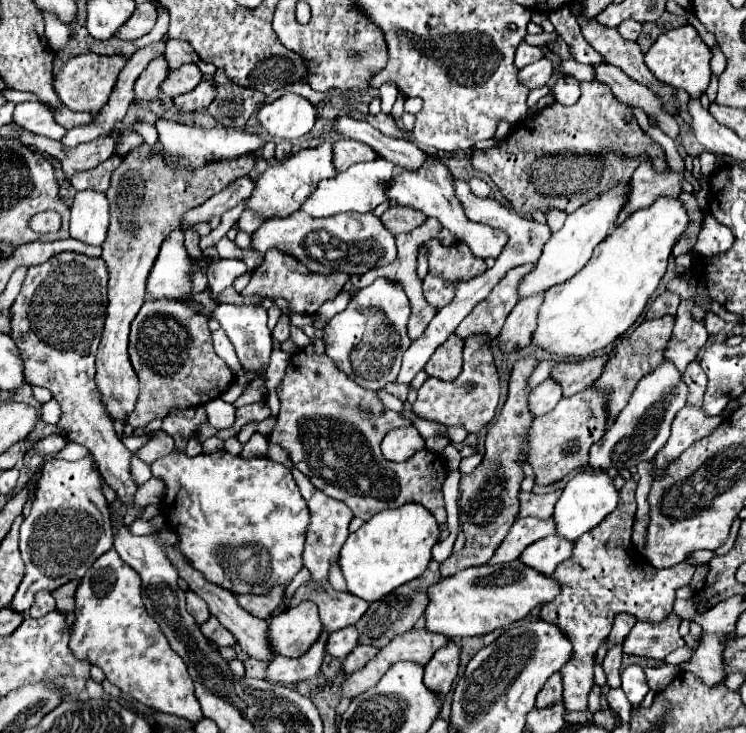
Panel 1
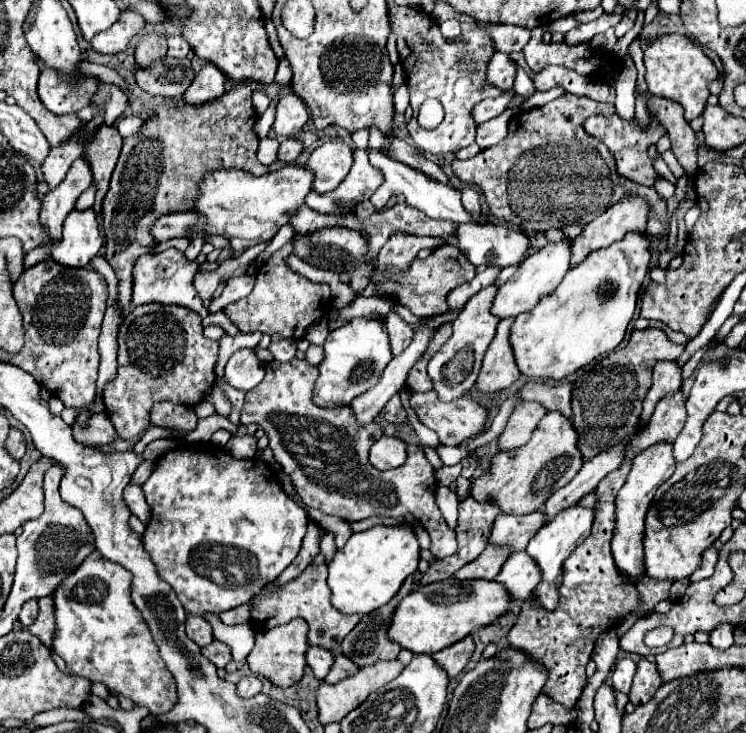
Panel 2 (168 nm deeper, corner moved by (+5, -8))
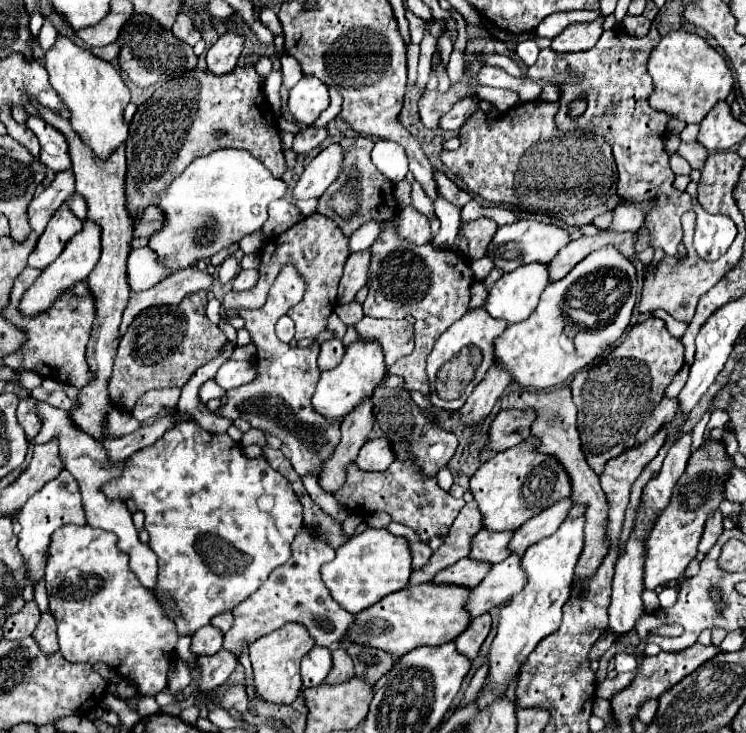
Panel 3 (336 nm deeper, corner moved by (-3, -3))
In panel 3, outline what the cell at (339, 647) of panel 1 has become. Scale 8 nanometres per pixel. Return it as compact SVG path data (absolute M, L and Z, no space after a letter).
M313 647L301 661L303 687L317 687L331 671L331 651L327 647Z

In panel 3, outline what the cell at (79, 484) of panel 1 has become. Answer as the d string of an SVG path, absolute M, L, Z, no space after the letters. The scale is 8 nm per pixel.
M61 471L59 477L49 481L41 491L37 491L29 501L23 505L17 521L21 523L21 533L19 533L19 551L27 559L27 567L31 573L33 583L43 577L45 571L45 561L47 561L47 547L51 541L51 535L55 529L63 525L85 525L85 513L81 505L81 491L77 487L77 481L69 471Z

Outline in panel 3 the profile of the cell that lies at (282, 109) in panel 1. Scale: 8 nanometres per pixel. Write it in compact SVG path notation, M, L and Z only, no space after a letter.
M303 75L301 81L289 91L289 111L301 125L311 125L321 111L329 105L327 87L317 79Z

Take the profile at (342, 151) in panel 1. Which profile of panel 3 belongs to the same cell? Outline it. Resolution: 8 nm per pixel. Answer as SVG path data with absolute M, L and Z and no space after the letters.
M337 143L323 149L303 171L293 187L295 199L319 199L341 171L341 147Z

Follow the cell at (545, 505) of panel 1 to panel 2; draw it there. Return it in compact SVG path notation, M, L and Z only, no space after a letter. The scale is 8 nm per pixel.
M537 510L525 516L509 516L509 514L499 514L493 530L491 530L491 544L507 544L513 552L525 550L525 546L529 544L529 540L533 538L533 534L537 534L537 530L545 524L545 512Z

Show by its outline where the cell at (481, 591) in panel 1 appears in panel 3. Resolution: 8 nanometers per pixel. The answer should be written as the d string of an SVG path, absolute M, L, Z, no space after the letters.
M407 585L401 591L395 591L393 595L387 595L381 599L381 603L375 603L375 607L369 607L355 615L353 627L345 633L345 639L341 643L357 643L357 645L369 645L383 651L389 651L391 655L399 657L409 653L415 647L421 645L443 645L453 639L457 639L465 627L471 623L471 615L465 611L465 601L469 597L467 587L455 587L455 585Z

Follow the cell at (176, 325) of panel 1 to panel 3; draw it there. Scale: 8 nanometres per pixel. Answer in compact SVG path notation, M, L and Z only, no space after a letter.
M197 291L185 297L179 307L149 307L133 319L127 333L121 337L113 377L109 379L109 397L115 409L131 411L137 399L151 389L183 387L201 365L219 355L227 337L207 319L205 307L207 293Z

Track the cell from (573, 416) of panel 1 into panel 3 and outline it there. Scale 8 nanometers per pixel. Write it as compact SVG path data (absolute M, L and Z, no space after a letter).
M523 441L483 463L471 477L471 493L479 505L483 527L489 531L517 531L545 507L571 495L571 479L565 469L549 455L535 451L535 441Z

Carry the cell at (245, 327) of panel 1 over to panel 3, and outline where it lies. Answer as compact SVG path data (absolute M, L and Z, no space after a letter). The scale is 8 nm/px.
M227 361L219 367L219 371L213 379L217 381L219 387L229 391L229 389L235 389L243 383L253 381L255 373L257 373L257 367L253 361Z

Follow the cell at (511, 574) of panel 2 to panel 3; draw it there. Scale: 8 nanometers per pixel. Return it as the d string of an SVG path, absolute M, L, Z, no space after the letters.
M511 555L505 561L493 565L489 575L485 575L485 579L471 589L465 609L473 617L489 613L489 609L503 605L507 599L511 599L513 593L519 593L523 585L525 573L521 571L521 559Z

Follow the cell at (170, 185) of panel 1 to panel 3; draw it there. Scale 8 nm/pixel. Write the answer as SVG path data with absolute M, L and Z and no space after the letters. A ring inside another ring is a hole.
M235 67L231 73L225 75L213 75L203 69L187 71L181 77L175 77L171 81L165 81L149 101L137 107L137 113L133 115L131 127L129 127L129 139L127 139L127 201L129 211L137 219L139 213L151 205L155 197L159 197L171 181L185 171L185 167L203 155L209 155L217 147L239 147L249 151L255 159L259 159L273 177L281 177L285 173L285 157L281 151L281 139L275 137L275 127L279 135L279 125L275 121L275 115L271 111L269 101L263 93L263 81L257 75L255 67ZM217 131L227 131L223 137L215 137Z

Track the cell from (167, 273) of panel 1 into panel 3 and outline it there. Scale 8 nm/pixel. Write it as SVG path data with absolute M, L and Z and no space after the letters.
M139 247L139 249L129 251L127 283L133 293L145 291L145 289L157 285L159 281L169 277L169 273L171 271L159 263L157 255L149 247Z

